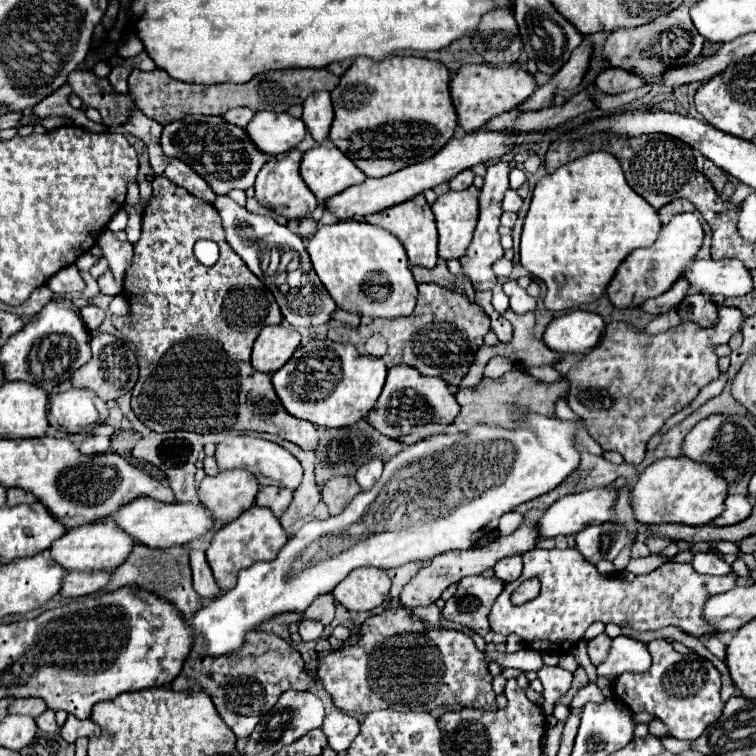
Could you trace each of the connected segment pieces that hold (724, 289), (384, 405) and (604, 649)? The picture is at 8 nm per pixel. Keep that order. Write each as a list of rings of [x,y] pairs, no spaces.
[[[724,258],[724,260],[694,260],[690,264],[690,268],[686,268],[684,272],[684,278],[690,280],[690,286],[698,288],[700,294],[722,294],[722,296],[746,296],[754,290],[754,282],[752,282],[752,274],[750,270],[740,262],[740,260],[730,260],[730,258]]]
[[[394,366],[388,370],[384,390],[376,406],[368,412],[366,420],[372,428],[388,438],[394,438],[402,444],[414,444],[428,436],[444,432],[444,428],[454,422],[458,412],[460,406],[444,380],[422,376],[420,372],[414,372],[414,368]]]
[[[606,632],[588,640],[588,644],[586,644],[588,646],[588,656],[590,656],[594,666],[598,666],[598,664],[602,664],[602,660],[606,660],[606,656],[610,652],[610,644],[612,644],[612,638]]]

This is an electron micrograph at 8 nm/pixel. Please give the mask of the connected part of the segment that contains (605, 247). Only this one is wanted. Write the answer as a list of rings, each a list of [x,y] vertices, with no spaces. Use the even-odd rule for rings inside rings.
[[[590,152],[536,184],[524,220],[520,262],[546,284],[546,310],[570,310],[598,300],[620,262],[632,250],[652,246],[660,226],[658,212],[626,184],[618,160],[608,152]]]

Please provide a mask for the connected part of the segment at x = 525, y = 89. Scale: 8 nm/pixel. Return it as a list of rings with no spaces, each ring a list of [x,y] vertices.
[[[468,64],[458,70],[450,82],[452,100],[458,112],[458,122],[466,132],[482,128],[490,118],[510,112],[512,108],[526,102],[536,90],[536,80],[520,64],[508,66],[490,66],[490,64]]]

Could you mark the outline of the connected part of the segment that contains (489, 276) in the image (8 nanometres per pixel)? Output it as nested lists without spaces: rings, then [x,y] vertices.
[[[496,162],[488,168],[488,174],[484,178],[484,188],[480,190],[480,198],[478,198],[478,204],[480,204],[480,218],[478,218],[478,226],[476,226],[476,232],[474,232],[474,238],[472,238],[472,244],[466,252],[466,256],[460,260],[462,264],[462,276],[466,276],[474,290],[492,290],[496,286],[496,274],[492,272],[492,264],[502,258],[504,254],[504,248],[500,246],[500,234],[498,234],[498,228],[500,228],[500,216],[502,216],[502,198],[504,198],[504,192],[508,190],[508,174],[510,174],[510,168],[506,162]]]

